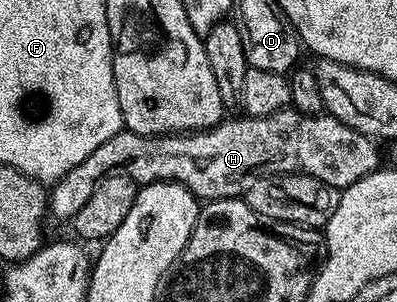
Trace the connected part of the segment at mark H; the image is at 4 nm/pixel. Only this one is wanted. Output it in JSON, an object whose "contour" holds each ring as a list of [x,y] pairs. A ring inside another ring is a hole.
{"contour":[[[287,108],[280,112],[272,112],[272,116],[256,116],[248,118],[227,117],[208,130],[193,132],[179,132],[176,134],[137,134],[123,128],[112,140],[104,140],[92,156],[86,157],[84,164],[76,164],[72,172],[68,172],[59,182],[53,183],[48,194],[48,210],[58,218],[73,220],[76,212],[84,208],[92,192],[96,192],[96,184],[112,173],[121,171],[132,181],[145,184],[148,182],[179,182],[184,184],[194,197],[199,200],[213,200],[215,198],[236,198],[245,195],[246,190],[257,180],[267,178],[273,174],[311,174],[329,186],[345,188],[356,184],[364,176],[379,169],[378,150],[375,139],[366,134],[356,132],[356,128],[348,128],[340,120],[325,112],[320,114],[301,114],[299,110]]]}

